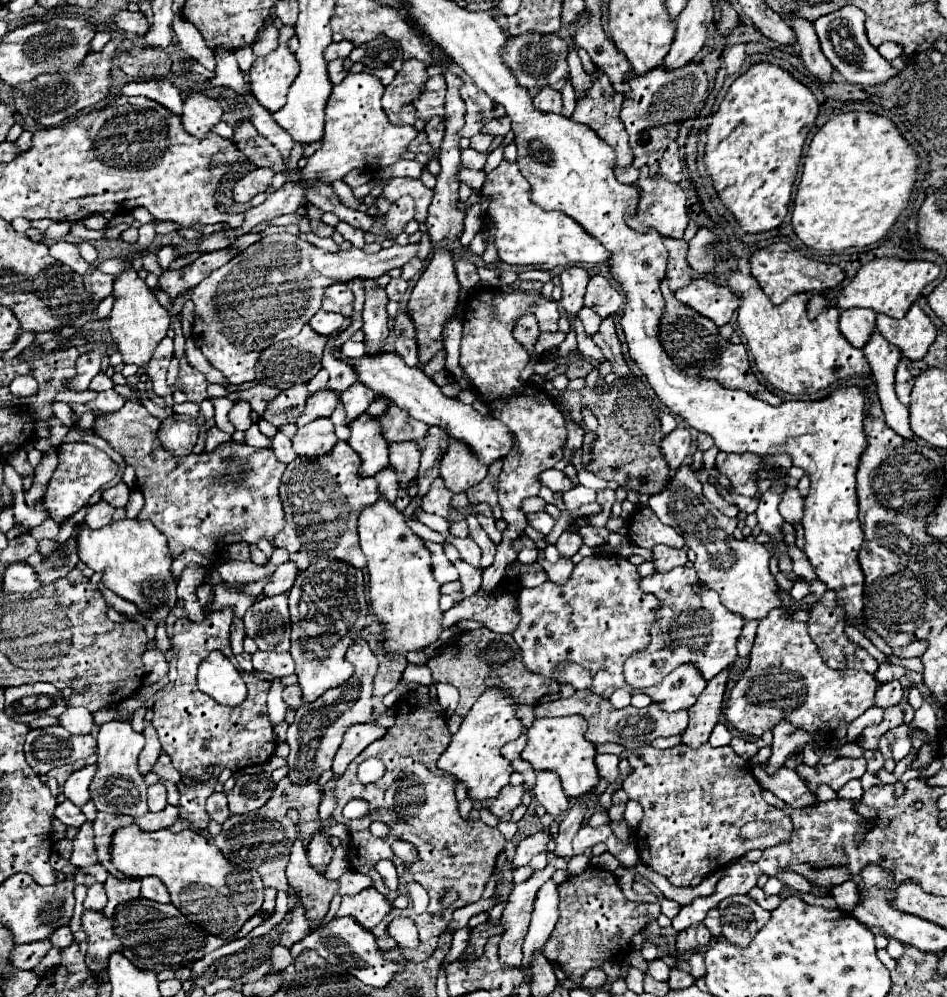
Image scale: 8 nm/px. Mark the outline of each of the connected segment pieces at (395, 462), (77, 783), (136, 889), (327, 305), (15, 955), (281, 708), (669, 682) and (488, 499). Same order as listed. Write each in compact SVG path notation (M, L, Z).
M398 443L390 445L390 465L398 475L398 485L402 489L410 489L410 483L418 479L420 465L420 449L414 443Z
M88 765L88 767L82 767L80 771L74 771L64 785L64 797L68 801L72 801L76 807L82 807L90 799L88 785L94 777L94 769L96 769L96 765Z
M108 877L108 881L104 883L106 895L108 895L108 905L102 911L106 917L112 917L114 909L122 903L128 903L132 899L140 897L140 879L128 879L128 881L120 881L116 877Z
M338 283L326 289L326 297L322 303L324 311L334 311L344 317L352 315L352 305L354 305L354 295L348 283Z
M36 941L34 945L14 945L12 953L10 953L10 963L14 969L22 969L22 971L30 971L34 969L40 959L50 951L52 943L46 941Z
M276 679L272 683L272 689L270 689L270 695L268 695L268 717L270 717L270 723L276 727L284 721L284 713L286 713L286 703L282 699L282 689L284 685L280 683L280 679Z
M680 665L674 675L664 677L656 687L650 687L644 692L652 697L654 703L660 703L664 711L682 711L696 703L704 687L706 681L694 669L694 665Z
M496 461L494 465L490 465L488 475L470 491L466 491L468 499L474 499L472 503L488 503L490 507L494 507L498 503L498 493L496 493L496 485L498 485L498 475L502 469L502 461Z

